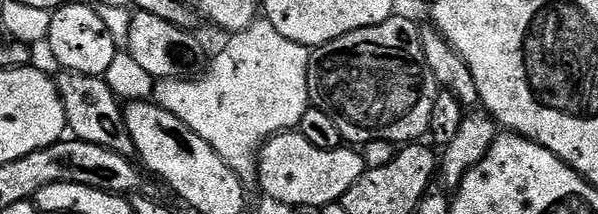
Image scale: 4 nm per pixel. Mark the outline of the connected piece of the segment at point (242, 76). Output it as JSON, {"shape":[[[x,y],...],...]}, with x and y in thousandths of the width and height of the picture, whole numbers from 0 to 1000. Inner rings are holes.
{"shape":[[[425,93],[410,140],[395,145],[390,178],[356,276],[348,290],[336,341],[321,364],[266,364],[256,393],[253,472],[266,505],[286,523],[326,636],[346,654],[360,710],[398,818],[405,850],[430,850],[430,724],[438,678],[460,626],[490,617],[502,593],[507,523],[520,491],[517,472],[517,397],[513,393],[513,318],[517,313],[518,220],[500,206],[493,187],[480,187],[473,150],[458,131],[448,93]]]}

